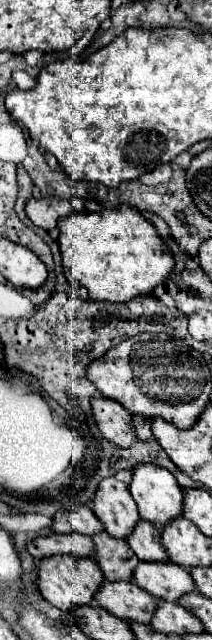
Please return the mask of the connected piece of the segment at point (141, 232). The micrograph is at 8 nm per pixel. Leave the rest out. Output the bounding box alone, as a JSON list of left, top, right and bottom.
[59,204,175,302]

